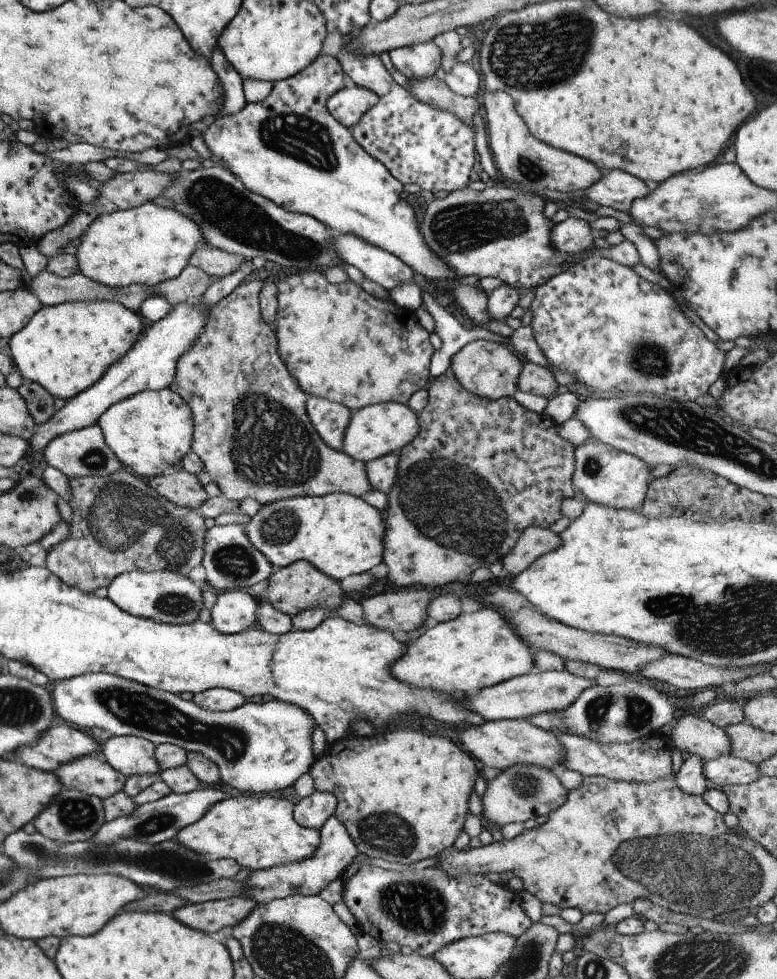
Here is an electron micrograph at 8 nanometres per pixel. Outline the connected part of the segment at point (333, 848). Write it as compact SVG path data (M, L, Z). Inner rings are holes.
M334 815L324 823L319 831L321 843L312 857L298 863L286 863L271 869L253 871L246 880L249 892L245 896L254 897L257 904L262 904L268 900L283 899L292 895L318 895L324 885L335 878L340 878L346 868L354 860L360 858L360 852L347 833L343 822L340 822Z

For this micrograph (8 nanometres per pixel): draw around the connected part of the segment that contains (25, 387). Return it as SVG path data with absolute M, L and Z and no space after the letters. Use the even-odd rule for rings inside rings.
M24 380L16 390L26 401L36 426L46 422L54 414L54 397L40 384Z

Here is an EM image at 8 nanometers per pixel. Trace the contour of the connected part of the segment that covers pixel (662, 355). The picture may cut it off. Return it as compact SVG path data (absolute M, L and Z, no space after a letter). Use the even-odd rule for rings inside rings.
M602 255L588 256L583 260L580 258L570 268L547 280L542 286L536 287L533 291L536 293L536 297L530 306L532 312L534 312L534 318L530 325L534 329L533 335L540 349L552 366L556 366L558 370L576 374L580 383L588 384L600 391L618 390L620 395L650 393L659 397L676 399L677 401L695 401L698 396L706 394L708 388L714 382L717 382L718 377L721 376L727 352L718 349L718 346L714 343L714 337L708 334L704 328L693 323L693 317L686 309L677 304L671 292L666 291L658 284L646 281L636 274L633 268L624 266L611 258Z

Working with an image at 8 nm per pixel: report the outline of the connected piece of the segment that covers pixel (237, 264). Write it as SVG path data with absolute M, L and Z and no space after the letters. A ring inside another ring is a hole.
M204 244L189 258L189 264L200 267L206 274L213 278L235 273L243 264L245 258L236 253L229 253L221 248Z

